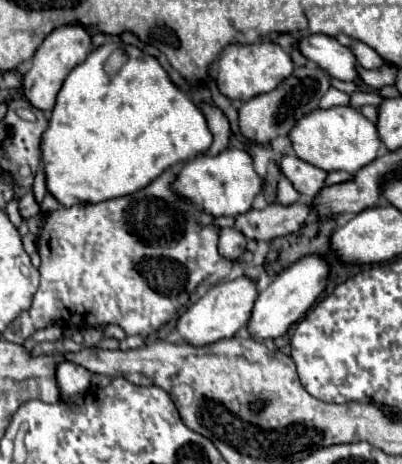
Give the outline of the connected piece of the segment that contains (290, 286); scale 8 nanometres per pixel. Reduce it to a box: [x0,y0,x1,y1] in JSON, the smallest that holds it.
[247,255,329,341]

